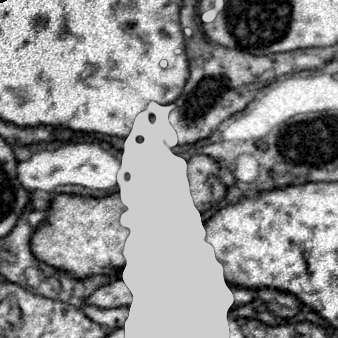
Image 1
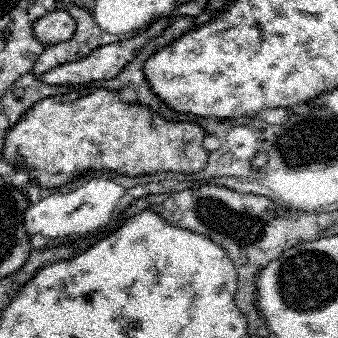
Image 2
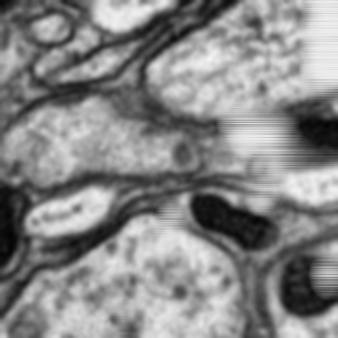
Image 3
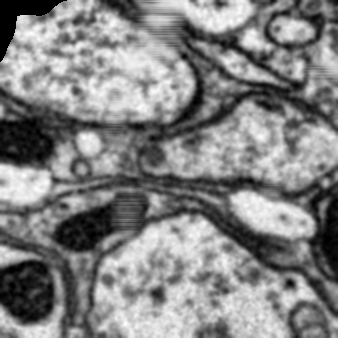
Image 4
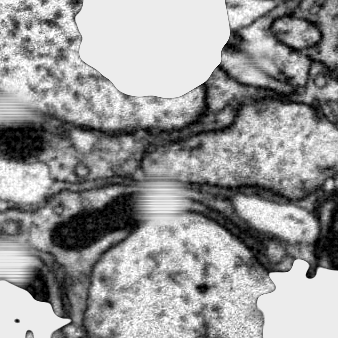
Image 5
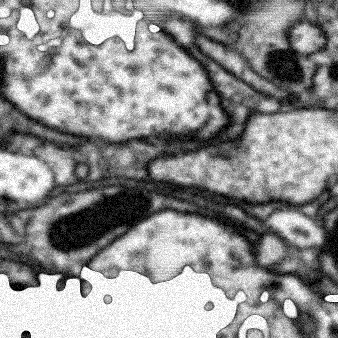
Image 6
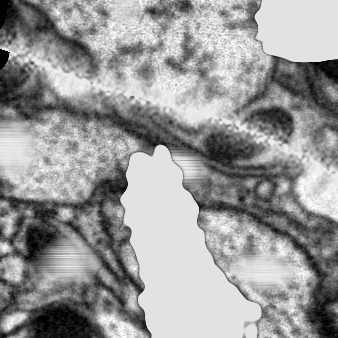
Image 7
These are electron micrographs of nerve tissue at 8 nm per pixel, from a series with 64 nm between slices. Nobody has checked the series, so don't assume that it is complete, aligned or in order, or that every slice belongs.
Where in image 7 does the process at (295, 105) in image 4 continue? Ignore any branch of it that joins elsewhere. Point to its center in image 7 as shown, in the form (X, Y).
(60, 156)

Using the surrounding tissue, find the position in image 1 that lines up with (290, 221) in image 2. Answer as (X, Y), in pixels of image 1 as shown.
(262, 75)

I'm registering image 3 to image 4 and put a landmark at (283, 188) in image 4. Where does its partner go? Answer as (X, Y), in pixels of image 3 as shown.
(54, 188)

